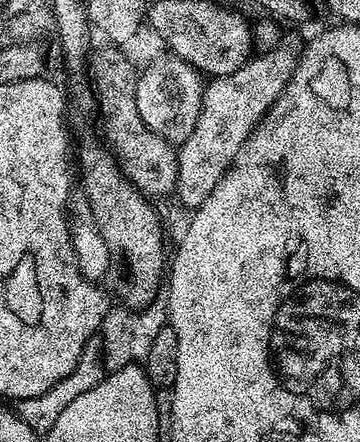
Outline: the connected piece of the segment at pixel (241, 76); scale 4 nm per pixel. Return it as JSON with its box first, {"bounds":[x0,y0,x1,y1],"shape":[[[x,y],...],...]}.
{"bounds":[174,45,295,209],"shape":[[[279,45],[268,53],[255,54],[247,59],[244,66],[236,69],[236,73],[219,75],[211,78],[205,84],[196,129],[192,129],[192,137],[188,137],[188,141],[184,141],[177,148],[178,172],[176,173],[174,195],[184,206],[190,207],[189,209],[196,209],[206,200],[208,193],[212,193],[212,189],[216,189],[220,177],[224,177],[224,173],[232,165],[236,153],[240,153],[246,138],[254,132],[255,127],[262,122],[262,118],[270,112],[270,106],[276,102],[280,93],[288,85],[288,81],[294,72],[295,62],[295,52],[290,52],[286,45]]]}

